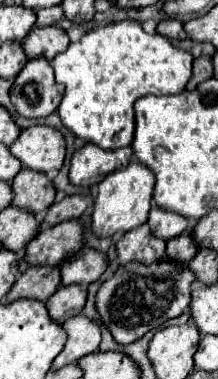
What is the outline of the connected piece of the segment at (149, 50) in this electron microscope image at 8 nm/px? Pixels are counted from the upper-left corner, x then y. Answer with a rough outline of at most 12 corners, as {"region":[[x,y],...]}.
{"region":[[136,21],[50,61],[86,143],[132,143],[134,101],[176,95],[192,55]]}

